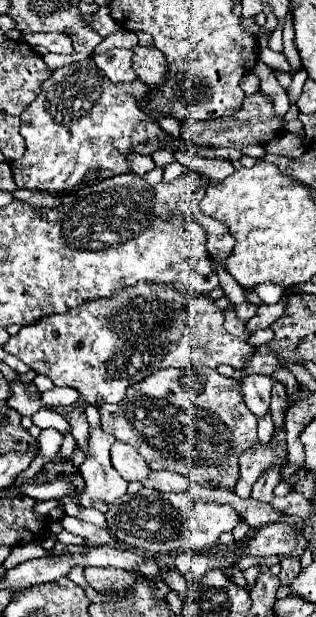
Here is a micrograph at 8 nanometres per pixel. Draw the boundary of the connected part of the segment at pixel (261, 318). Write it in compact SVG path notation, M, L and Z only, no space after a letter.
M295 291L285 293L283 299L281 299L279 303L275 303L275 305L265 305L265 303L263 303L263 305L257 309L255 317L247 323L247 329L249 329L249 331L257 331L257 329L263 329L263 327L269 327L271 323L275 323L275 321L285 313L289 295L295 295Z

